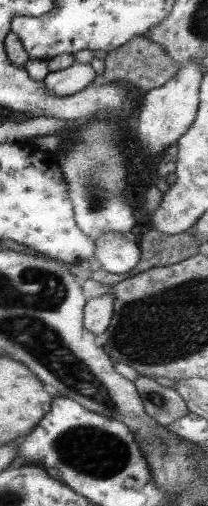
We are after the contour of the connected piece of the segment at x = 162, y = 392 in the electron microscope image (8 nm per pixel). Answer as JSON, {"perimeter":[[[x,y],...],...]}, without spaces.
{"perimeter":[[[144,376],[134,381],[134,385],[145,412],[156,419],[160,425],[170,425],[189,414],[182,398],[171,387],[161,386]]]}

